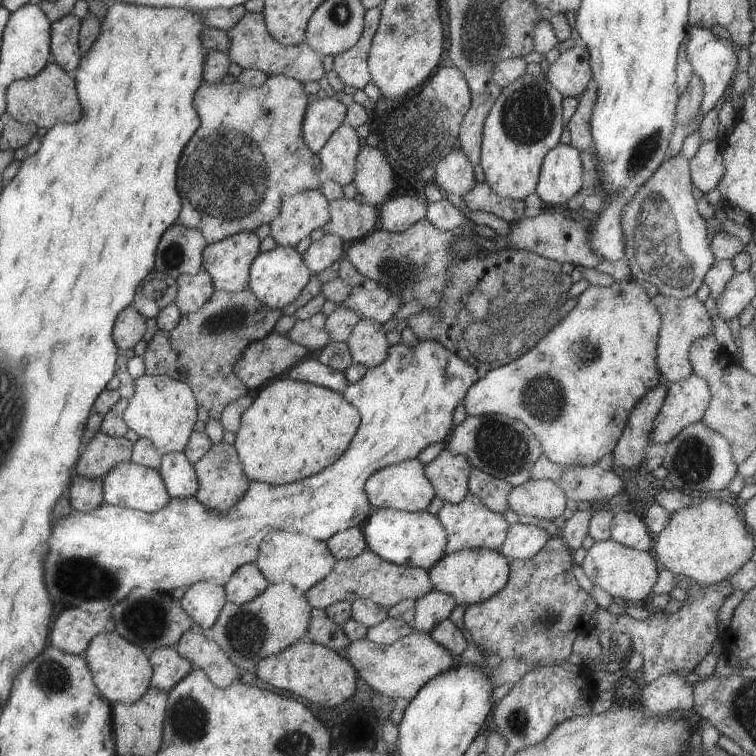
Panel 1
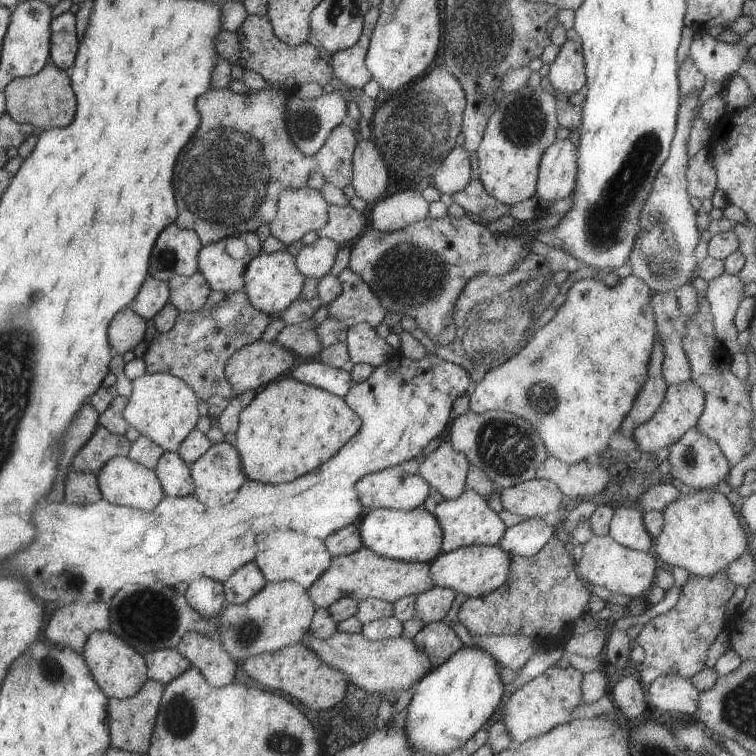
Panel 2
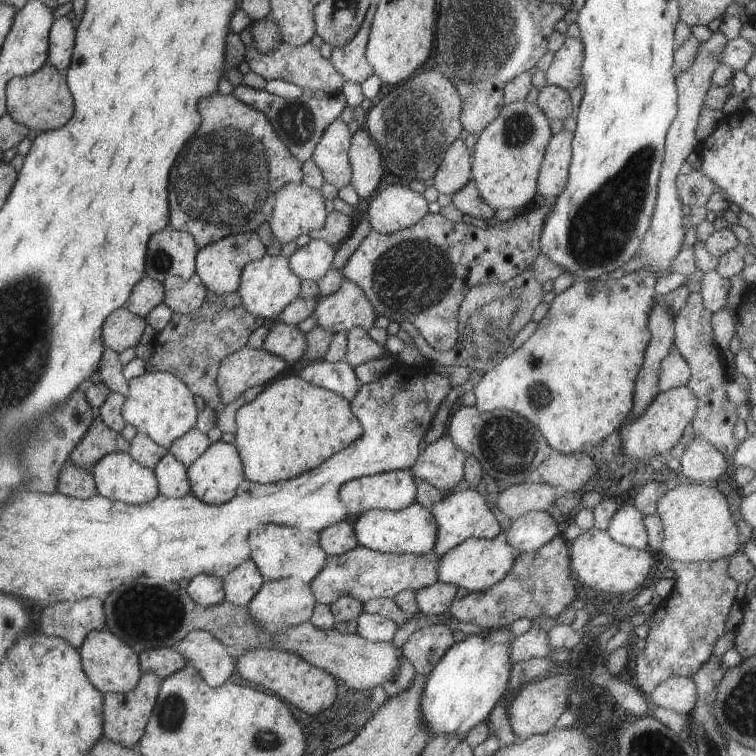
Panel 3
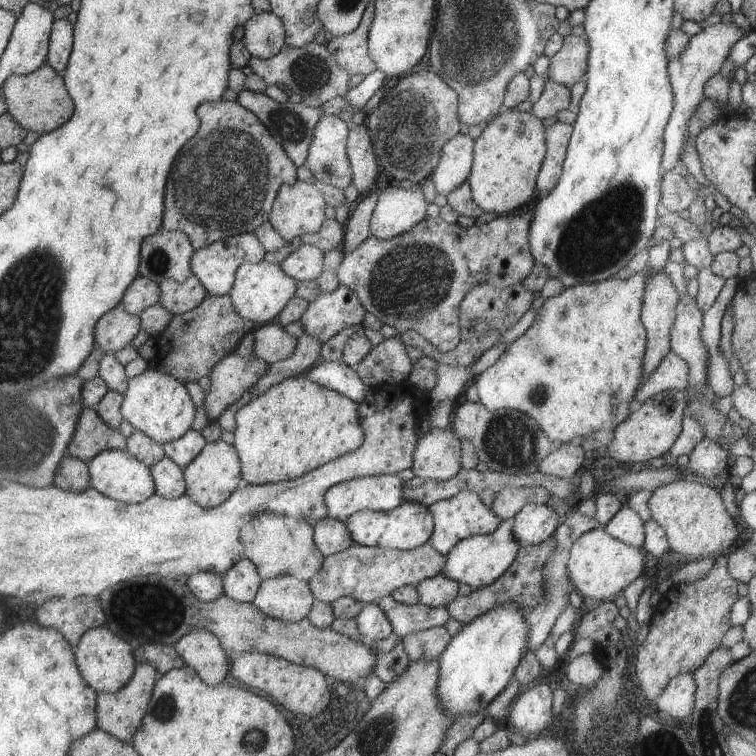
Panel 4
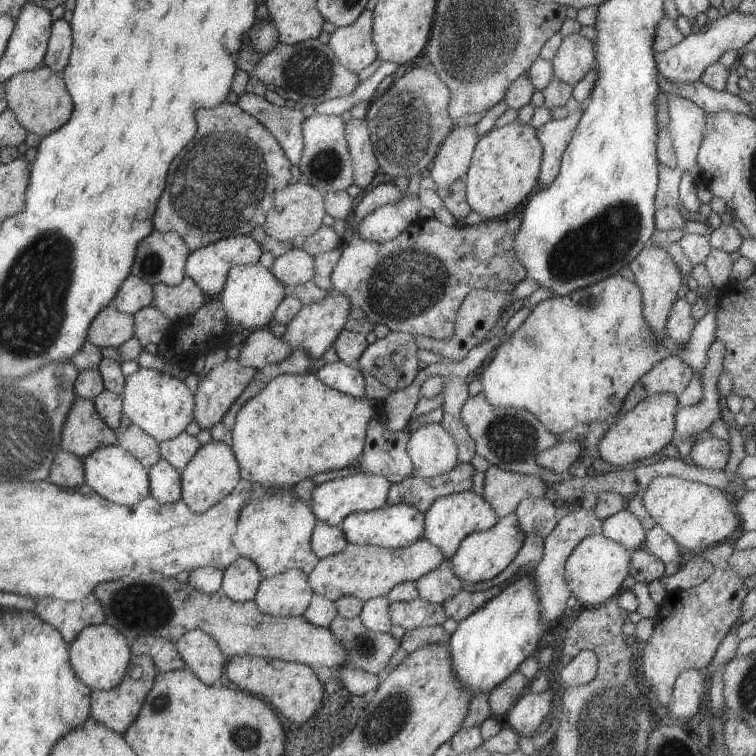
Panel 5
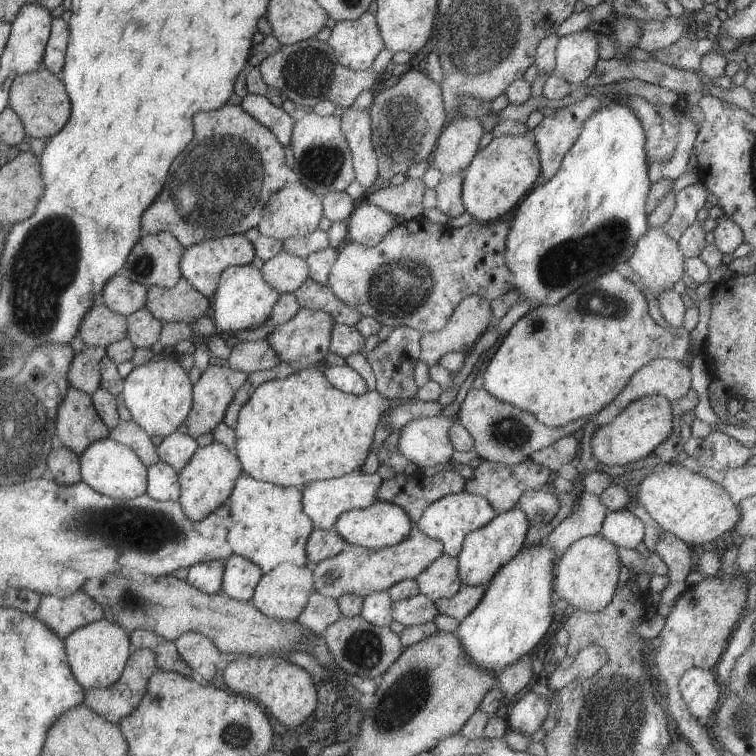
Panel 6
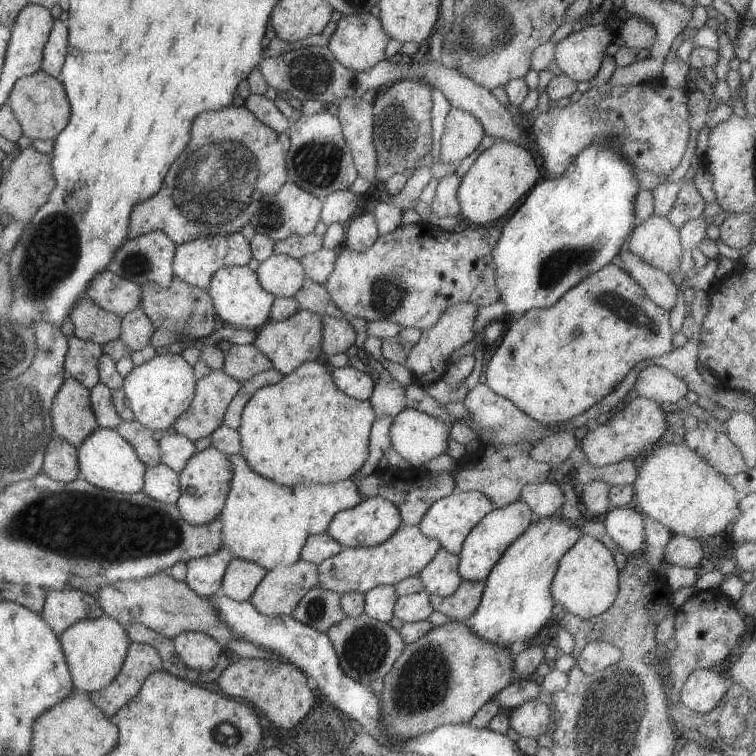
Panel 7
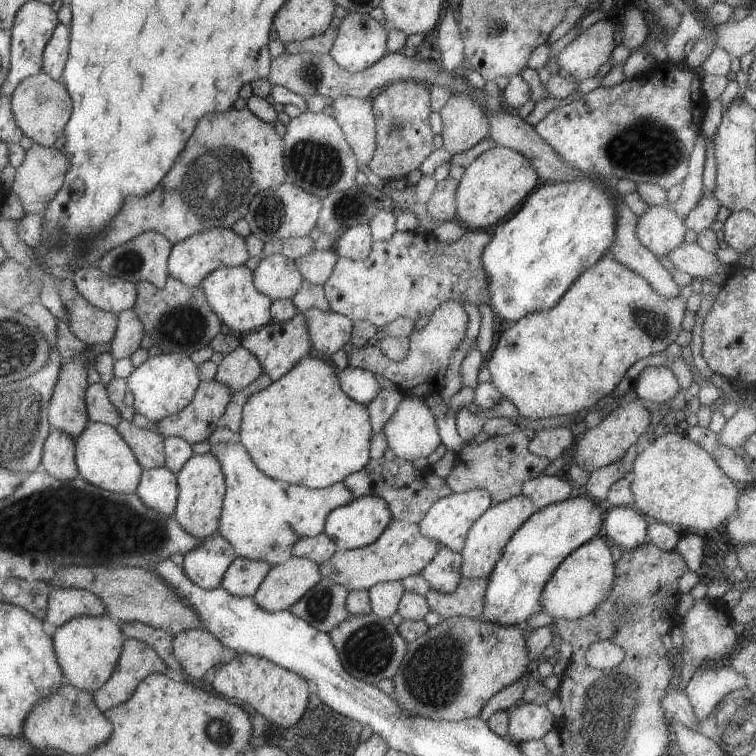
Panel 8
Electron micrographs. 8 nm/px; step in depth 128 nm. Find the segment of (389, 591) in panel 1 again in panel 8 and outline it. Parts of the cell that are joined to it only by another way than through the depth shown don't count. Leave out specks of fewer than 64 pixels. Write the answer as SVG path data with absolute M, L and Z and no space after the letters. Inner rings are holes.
M391 519L381 534L367 546L342 551L337 549L328 561L318 564L322 577L343 586L348 591L364 590L385 581L402 581L420 570L433 558L438 549L435 539L423 536L415 523Z

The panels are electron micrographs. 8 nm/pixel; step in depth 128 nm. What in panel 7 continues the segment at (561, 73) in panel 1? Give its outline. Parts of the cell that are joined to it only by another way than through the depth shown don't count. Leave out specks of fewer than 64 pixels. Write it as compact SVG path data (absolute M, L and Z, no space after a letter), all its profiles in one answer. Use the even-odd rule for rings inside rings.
M605 23L587 26L555 45L555 62L559 70L576 83L590 81L599 70L609 42L611 32Z

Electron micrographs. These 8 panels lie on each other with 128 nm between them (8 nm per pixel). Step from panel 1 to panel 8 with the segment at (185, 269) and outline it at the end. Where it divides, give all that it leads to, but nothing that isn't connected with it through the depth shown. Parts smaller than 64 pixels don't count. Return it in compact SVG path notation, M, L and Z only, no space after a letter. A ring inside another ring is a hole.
M145 231L127 242L121 243L105 251L95 262L96 267L104 274L110 277L117 277L119 280L133 283L147 281L159 290L165 286L168 270L168 256L172 244L161 234L155 231Z

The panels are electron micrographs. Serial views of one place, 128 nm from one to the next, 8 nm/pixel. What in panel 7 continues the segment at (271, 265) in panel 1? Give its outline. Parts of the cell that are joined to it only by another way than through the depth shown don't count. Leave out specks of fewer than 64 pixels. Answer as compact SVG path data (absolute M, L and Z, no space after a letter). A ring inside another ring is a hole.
M247 265L221 267L216 270L210 278L206 291L214 304L217 320L222 323L255 332L270 318L270 306L275 297L261 288L255 271Z

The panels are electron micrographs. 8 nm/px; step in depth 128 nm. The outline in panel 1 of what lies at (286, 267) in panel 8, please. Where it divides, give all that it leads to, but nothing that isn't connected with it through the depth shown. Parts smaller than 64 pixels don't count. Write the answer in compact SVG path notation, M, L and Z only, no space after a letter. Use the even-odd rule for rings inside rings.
M323 235L311 241L308 248L300 254L305 266L317 274L325 270L332 262L344 255L346 245L337 235Z

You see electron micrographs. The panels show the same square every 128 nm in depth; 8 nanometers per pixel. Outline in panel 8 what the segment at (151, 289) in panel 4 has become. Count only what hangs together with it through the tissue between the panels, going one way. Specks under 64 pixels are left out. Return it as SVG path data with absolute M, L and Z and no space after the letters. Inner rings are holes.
M94 264L75 269L69 274L77 292L97 308L118 314L132 309L136 301L136 285L104 275Z

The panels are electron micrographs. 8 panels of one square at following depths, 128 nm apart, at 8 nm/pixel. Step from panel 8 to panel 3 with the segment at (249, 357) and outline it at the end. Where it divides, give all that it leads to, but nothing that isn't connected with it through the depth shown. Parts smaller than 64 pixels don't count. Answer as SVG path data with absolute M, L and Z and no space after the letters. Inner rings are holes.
M276 321L268 328L261 350L278 356L285 362L295 362L301 358L305 347L304 334L297 326Z

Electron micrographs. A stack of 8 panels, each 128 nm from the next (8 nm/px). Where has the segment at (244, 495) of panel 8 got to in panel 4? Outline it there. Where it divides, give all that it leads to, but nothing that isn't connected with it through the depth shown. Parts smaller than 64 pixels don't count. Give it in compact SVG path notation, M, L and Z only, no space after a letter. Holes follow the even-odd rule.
M263 512L251 518L239 530L239 539L243 544L243 556L253 562L262 580L290 575L299 581L308 582L324 560L321 552L314 546L312 534L312 524L308 520L295 520L283 514Z

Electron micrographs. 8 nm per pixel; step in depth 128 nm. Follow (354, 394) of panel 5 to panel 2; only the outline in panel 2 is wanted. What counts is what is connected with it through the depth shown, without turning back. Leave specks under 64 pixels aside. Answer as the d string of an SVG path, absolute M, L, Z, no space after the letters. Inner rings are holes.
M319 360L301 362L290 374L299 382L326 390L341 398L344 398L353 384L346 370L329 366Z

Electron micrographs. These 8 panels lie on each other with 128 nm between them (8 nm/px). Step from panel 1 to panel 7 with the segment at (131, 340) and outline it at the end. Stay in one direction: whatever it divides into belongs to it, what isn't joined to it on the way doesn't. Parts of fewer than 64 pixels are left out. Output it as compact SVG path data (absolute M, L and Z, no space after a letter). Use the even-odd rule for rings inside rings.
M87 296L79 297L70 308L68 317L73 325L72 334L84 341L91 341L98 345L104 345L109 340L115 340L120 333L120 320L116 314L111 311L103 310L97 303Z

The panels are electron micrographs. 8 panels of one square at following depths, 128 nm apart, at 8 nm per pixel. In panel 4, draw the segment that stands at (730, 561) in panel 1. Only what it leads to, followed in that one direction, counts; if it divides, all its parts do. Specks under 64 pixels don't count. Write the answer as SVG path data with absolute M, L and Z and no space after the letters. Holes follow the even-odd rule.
M678 479L651 489L648 506L652 519L665 532L670 550L687 560L726 554L736 536L743 536L739 521L733 520L722 502L720 492L691 480Z

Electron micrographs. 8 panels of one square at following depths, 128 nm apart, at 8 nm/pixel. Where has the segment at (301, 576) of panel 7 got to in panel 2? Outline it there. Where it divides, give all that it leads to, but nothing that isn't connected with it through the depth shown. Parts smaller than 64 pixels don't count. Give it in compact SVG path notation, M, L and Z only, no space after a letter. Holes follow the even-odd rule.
M266 582L265 586L257 591L257 594L254 594L243 604L232 605L228 603L222 608L219 612L221 623L220 629L218 630L219 641L233 660L243 662L250 656L264 652L273 652L281 647L302 642L304 634L310 628L310 620L312 619L314 610L315 606L311 602L308 592L302 586L299 586L297 582Z

